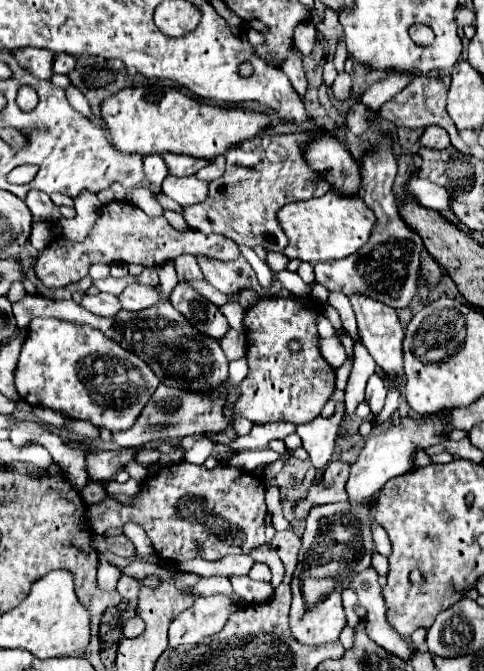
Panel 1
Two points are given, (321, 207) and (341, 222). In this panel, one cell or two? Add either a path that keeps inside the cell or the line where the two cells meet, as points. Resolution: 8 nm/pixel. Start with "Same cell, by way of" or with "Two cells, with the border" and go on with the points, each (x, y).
Same cell, by way of (336, 213)

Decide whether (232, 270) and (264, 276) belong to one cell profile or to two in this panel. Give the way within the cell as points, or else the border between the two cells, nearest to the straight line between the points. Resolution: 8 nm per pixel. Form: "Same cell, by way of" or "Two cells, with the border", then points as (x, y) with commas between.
Two cells, with the border (241, 254), (243, 254), (246, 257), (246, 260), (250, 263), (253, 270), (256, 273), (259, 284), (263, 287), (263, 289), (265, 289)

